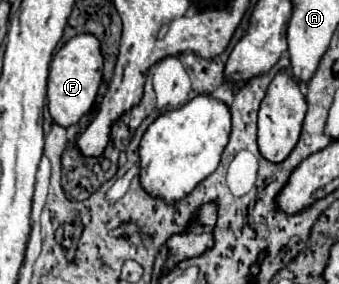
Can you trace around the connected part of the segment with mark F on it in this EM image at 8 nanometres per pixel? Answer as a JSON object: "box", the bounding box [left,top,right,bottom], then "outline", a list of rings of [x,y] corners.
{"box":[48,33,104,127],"outline":[[[82,33],[72,37],[52,59],[48,77],[48,109],[54,123],[70,127],[88,115],[94,107],[98,89],[102,85],[104,57],[100,51],[100,41],[92,33]]]}

